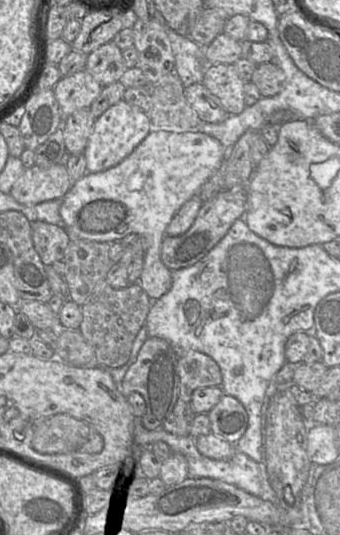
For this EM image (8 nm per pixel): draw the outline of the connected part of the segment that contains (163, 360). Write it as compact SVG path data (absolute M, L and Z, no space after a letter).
M148 337L141 346L135 362L128 368L120 385L120 392L129 396L132 392L139 393L145 400L146 411L141 422L147 430L153 431L162 428L166 418L171 414L179 395L178 356L172 346L164 339Z

